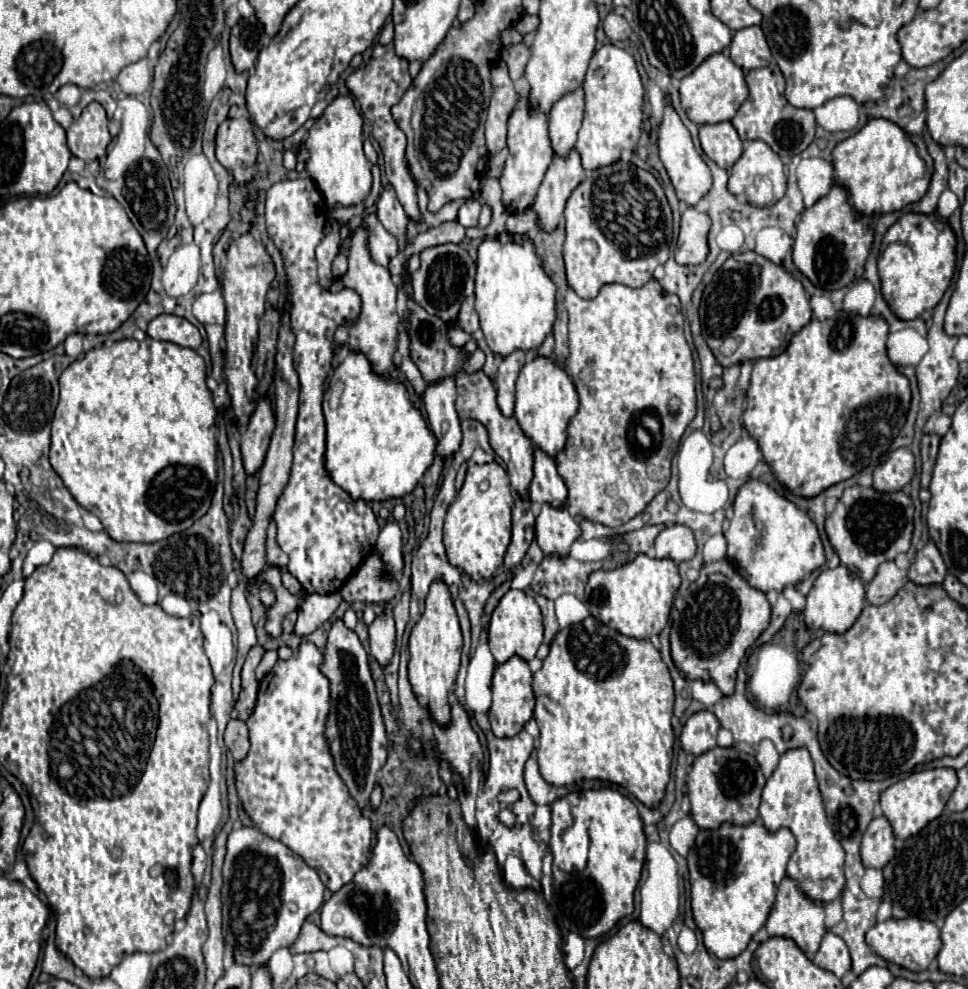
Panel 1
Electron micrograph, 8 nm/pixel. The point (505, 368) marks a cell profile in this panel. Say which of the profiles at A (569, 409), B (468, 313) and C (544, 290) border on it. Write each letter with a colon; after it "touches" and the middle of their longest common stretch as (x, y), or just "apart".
A: touches (514, 386)
B: apart
C: touches (512, 351)

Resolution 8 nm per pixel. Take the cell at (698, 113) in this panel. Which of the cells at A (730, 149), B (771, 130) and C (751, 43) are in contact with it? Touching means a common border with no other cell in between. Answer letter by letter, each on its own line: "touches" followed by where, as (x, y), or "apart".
A: touches (715, 123)
B: touches (745, 98)
C: touches (735, 63)

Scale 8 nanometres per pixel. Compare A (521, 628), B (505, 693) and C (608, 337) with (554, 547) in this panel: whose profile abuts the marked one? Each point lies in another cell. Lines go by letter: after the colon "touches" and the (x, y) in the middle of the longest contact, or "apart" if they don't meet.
A: apart
B: apart
C: touches (570, 513)

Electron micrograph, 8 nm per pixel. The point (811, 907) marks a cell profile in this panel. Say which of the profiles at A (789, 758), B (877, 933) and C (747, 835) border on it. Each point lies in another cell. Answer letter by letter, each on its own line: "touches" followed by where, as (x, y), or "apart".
A: touches (803, 891)
B: apart
C: touches (774, 901)

